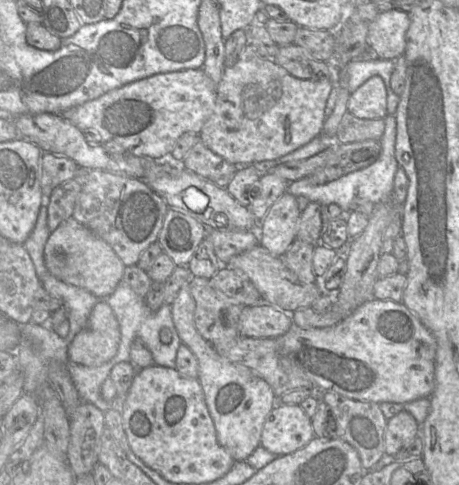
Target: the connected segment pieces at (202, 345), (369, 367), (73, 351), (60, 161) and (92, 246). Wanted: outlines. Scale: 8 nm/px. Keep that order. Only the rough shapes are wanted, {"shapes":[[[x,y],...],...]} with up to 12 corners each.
{"shapes":[[[186,283],[171,305],[181,343],[198,361],[219,445],[235,462],[260,445],[278,403],[249,368],[196,330]],[[402,302],[293,323],[285,372],[377,404],[429,398],[436,339]],[[97,303],[68,348],[71,362],[99,367],[118,352],[110,306]],[[45,152],[41,190],[49,198],[80,167],[65,156]],[[73,217],[53,231],[45,265],[57,279],[110,296],[125,265]]]}

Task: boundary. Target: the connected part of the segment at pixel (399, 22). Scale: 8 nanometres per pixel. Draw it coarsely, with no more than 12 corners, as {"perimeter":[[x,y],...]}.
{"perimeter":[[392,9],[369,22],[377,58],[403,57],[408,13]]}

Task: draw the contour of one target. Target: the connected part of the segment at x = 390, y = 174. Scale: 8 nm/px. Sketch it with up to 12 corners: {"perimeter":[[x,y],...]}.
{"perimeter":[[387,114],[381,153],[370,166],[322,185],[308,178],[286,190],[345,214],[358,200],[391,201],[396,119]]}

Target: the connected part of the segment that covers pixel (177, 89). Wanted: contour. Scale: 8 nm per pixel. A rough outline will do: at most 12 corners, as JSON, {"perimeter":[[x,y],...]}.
{"perimeter":[[201,69],[159,73],[64,111],[89,144],[161,159],[214,112]]}

